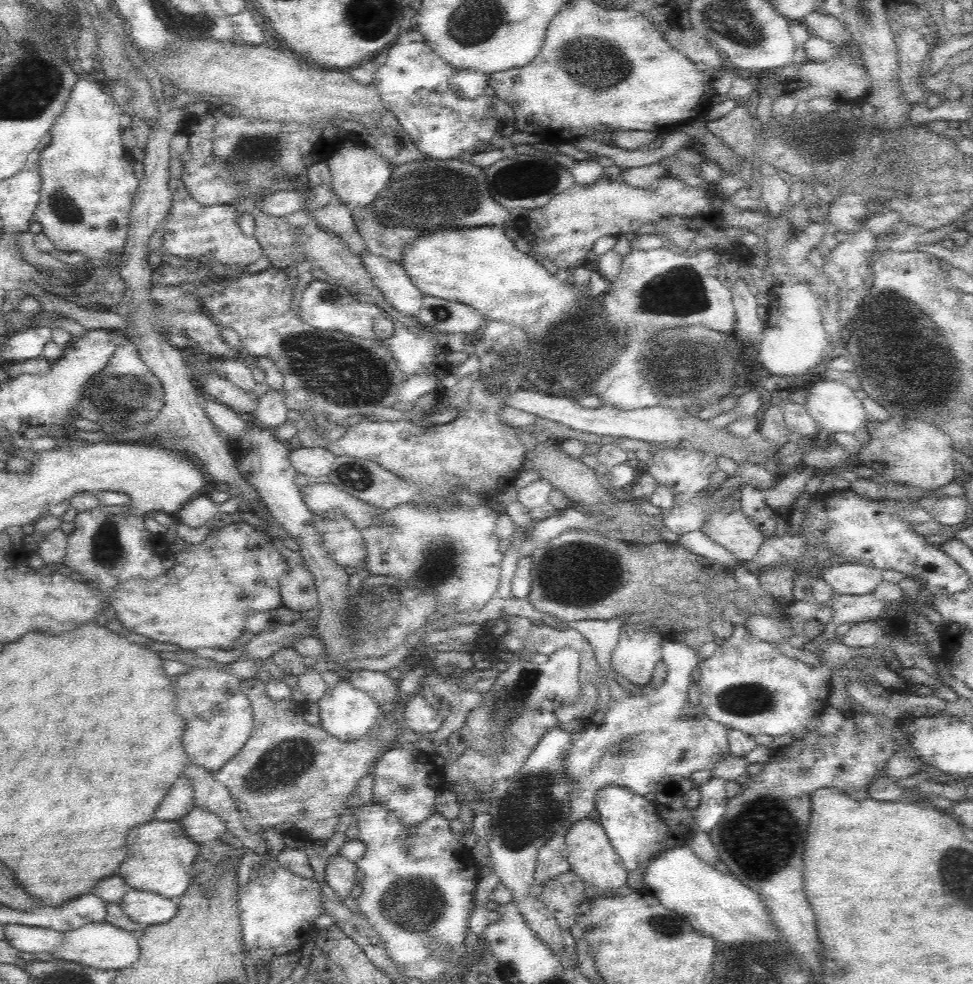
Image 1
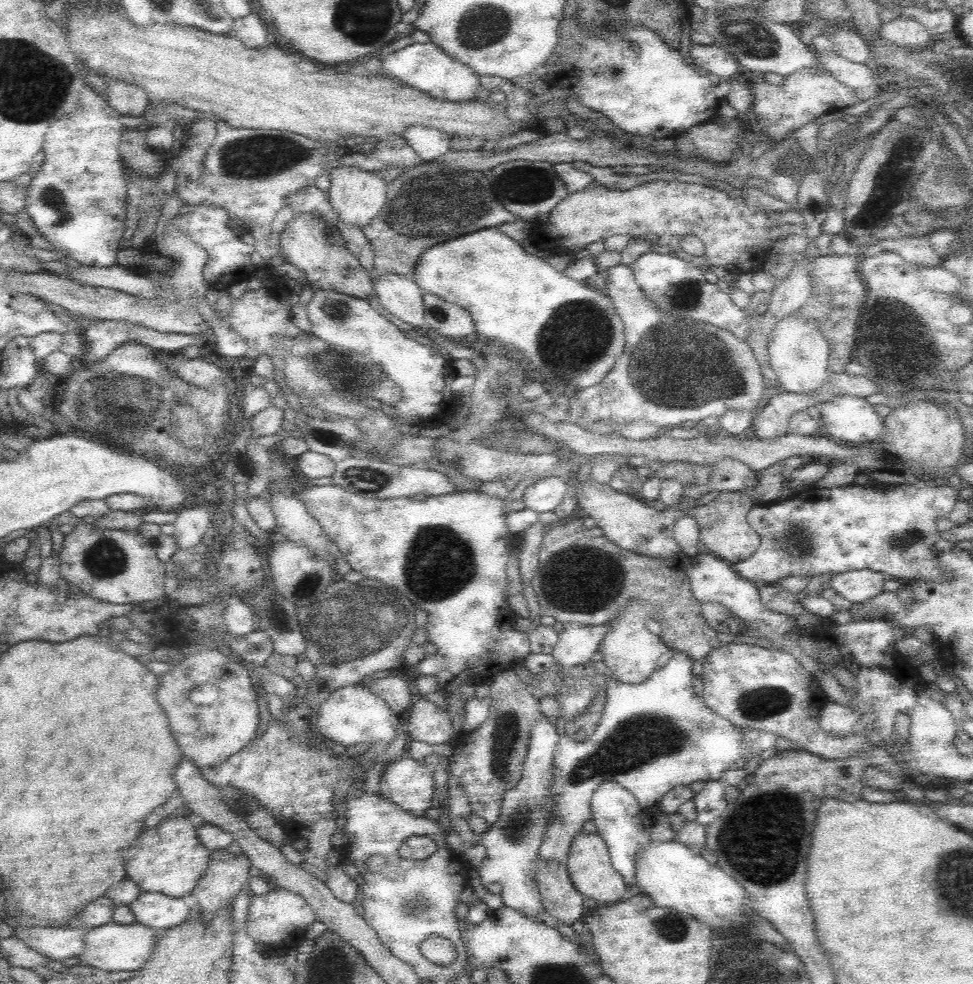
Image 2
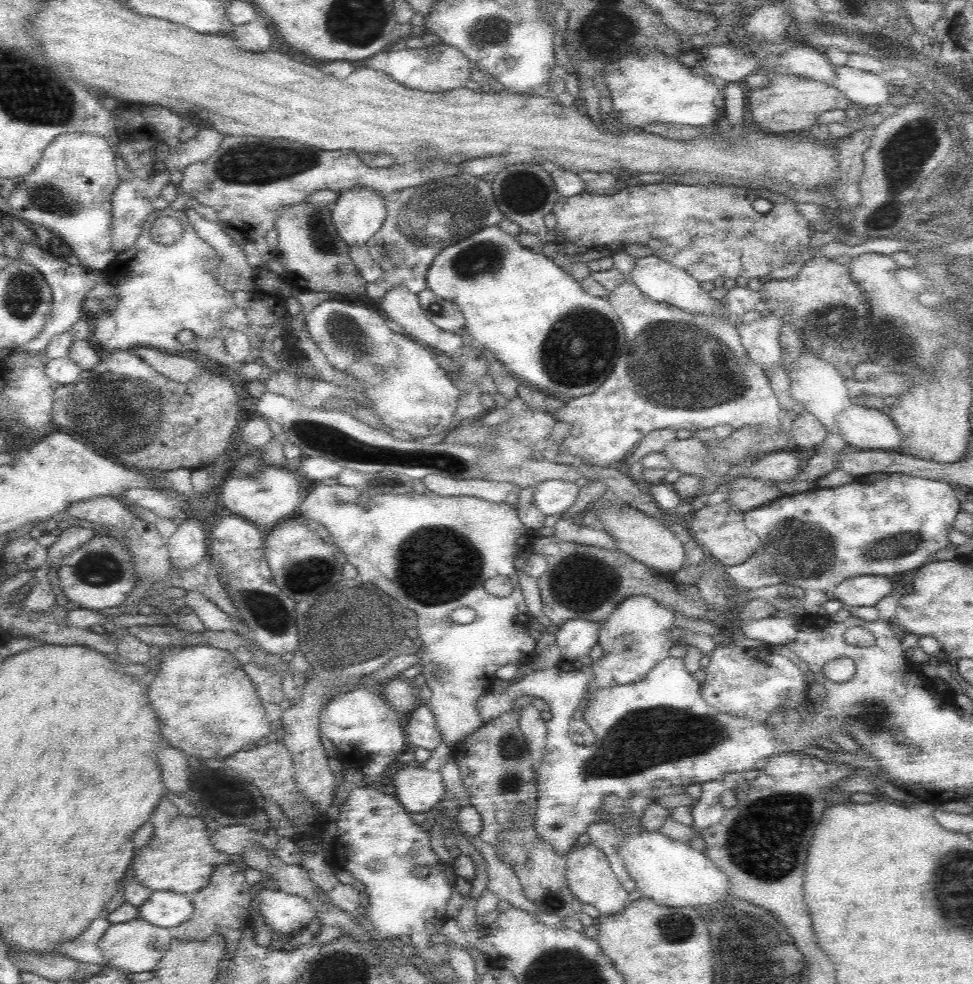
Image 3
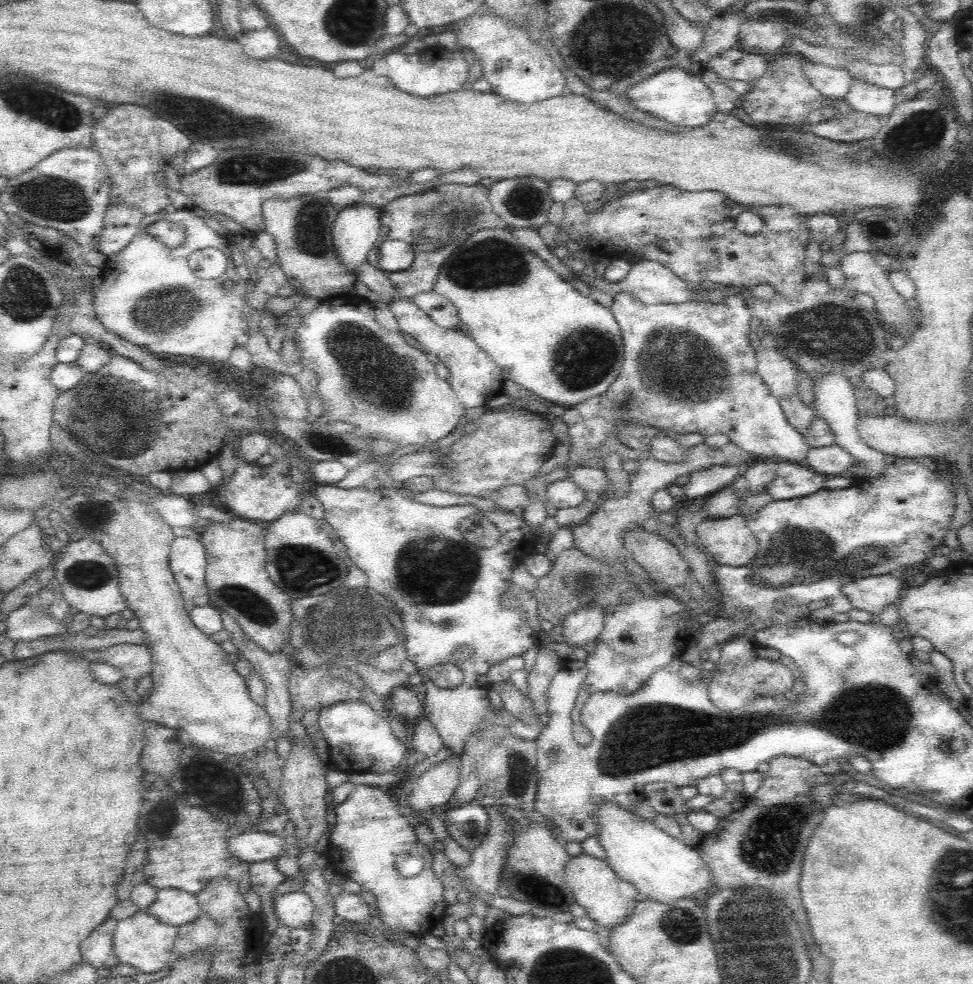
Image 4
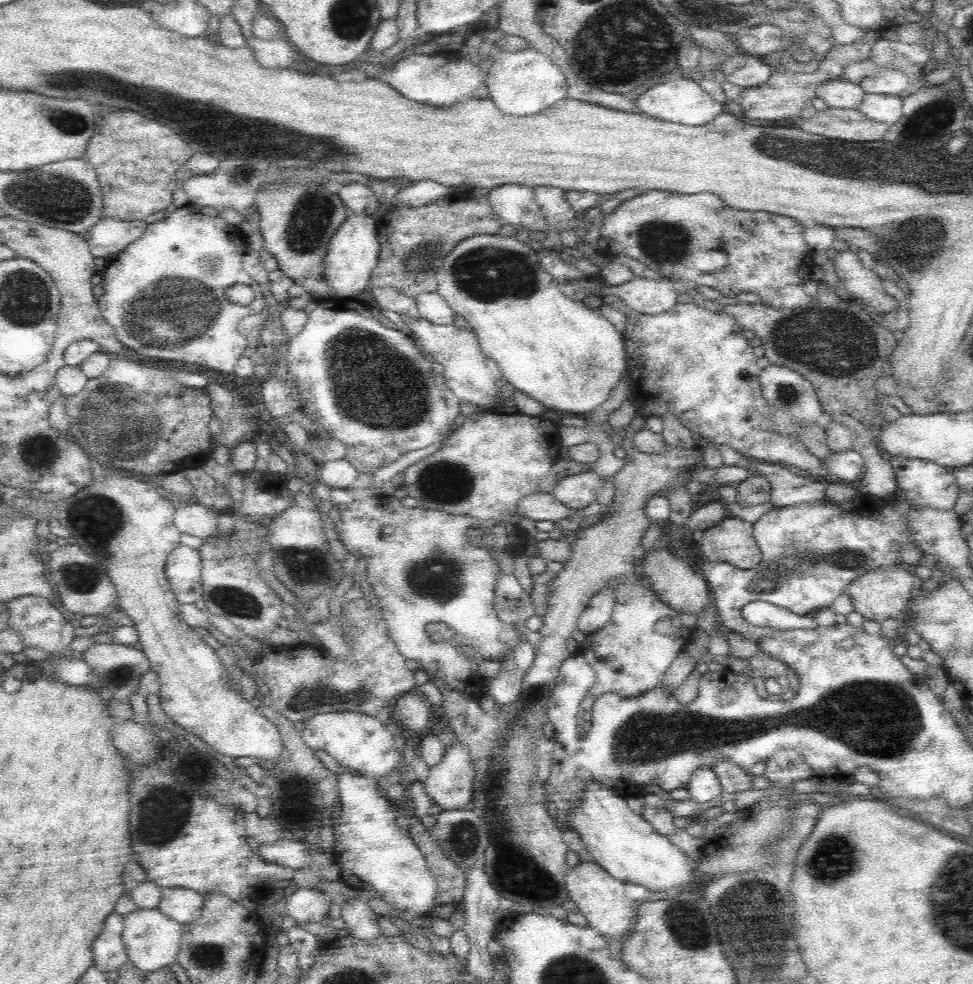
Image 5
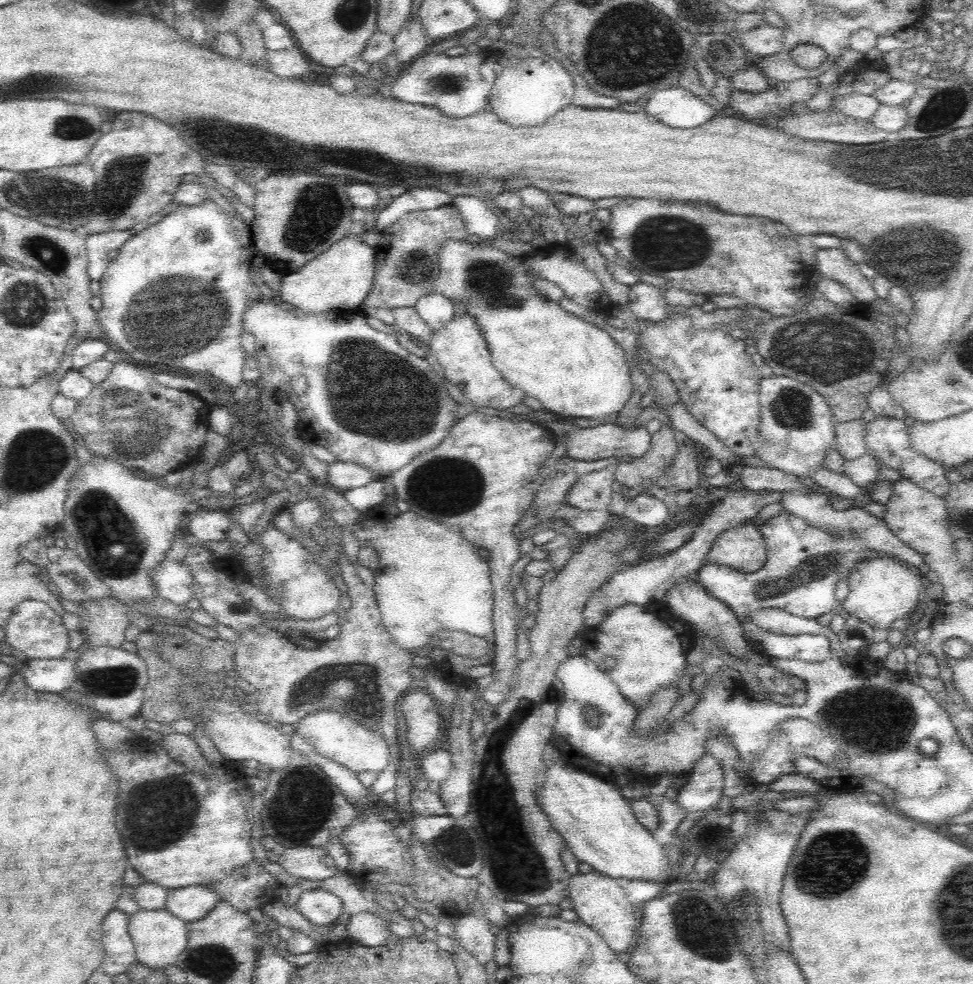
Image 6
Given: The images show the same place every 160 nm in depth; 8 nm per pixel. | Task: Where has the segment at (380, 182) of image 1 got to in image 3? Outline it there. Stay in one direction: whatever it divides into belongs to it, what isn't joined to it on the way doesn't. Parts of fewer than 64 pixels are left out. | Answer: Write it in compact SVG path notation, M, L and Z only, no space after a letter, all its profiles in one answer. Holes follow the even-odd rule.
M368 188L344 190L331 209L340 238L349 248L366 244L382 226L386 216L385 196Z

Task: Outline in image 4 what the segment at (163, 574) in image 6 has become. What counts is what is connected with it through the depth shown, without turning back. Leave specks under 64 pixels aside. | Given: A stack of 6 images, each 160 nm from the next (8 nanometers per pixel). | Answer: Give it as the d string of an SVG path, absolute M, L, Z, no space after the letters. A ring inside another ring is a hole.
M198 535L176 537L169 552L169 565L185 607L195 607L194 598L204 592L207 556Z

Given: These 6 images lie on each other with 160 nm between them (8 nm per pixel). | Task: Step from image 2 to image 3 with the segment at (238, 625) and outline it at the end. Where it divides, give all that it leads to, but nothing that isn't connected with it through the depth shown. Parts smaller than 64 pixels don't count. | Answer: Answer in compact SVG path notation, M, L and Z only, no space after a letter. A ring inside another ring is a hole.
M188 592L186 594L186 604L198 614L200 621L206 630L225 632L235 628L235 618L229 617L220 608L208 601L203 594L198 592Z

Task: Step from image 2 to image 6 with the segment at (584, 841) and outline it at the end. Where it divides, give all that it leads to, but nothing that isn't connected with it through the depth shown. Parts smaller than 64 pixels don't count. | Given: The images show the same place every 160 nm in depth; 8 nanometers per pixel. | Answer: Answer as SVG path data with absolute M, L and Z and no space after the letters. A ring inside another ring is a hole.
M600 872L588 874L576 873L569 878L569 899L572 900L572 910L576 912L579 920L591 926L612 951L626 952L626 948L639 937L643 908L647 902L632 904L626 899L624 882L600 876Z

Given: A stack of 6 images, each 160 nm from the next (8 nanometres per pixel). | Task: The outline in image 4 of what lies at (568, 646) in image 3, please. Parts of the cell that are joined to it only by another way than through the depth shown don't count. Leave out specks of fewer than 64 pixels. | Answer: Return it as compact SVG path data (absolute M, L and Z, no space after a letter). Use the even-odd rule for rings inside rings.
M589 605L564 618L563 636L568 644L582 647L587 642L595 642L604 628L604 609Z

